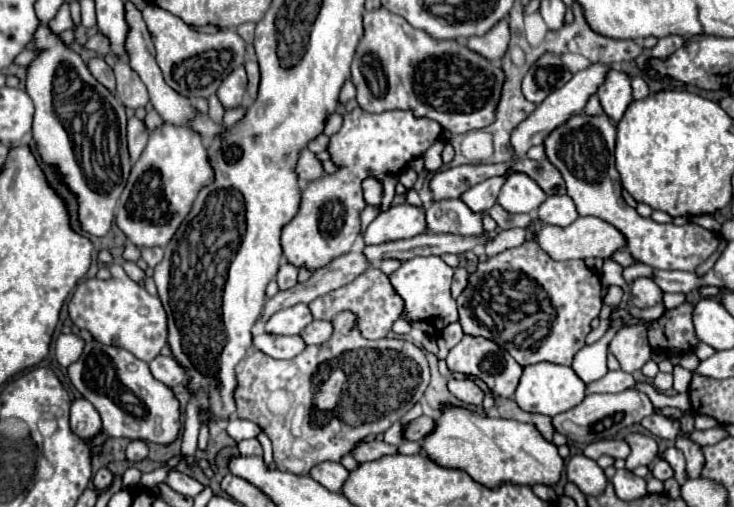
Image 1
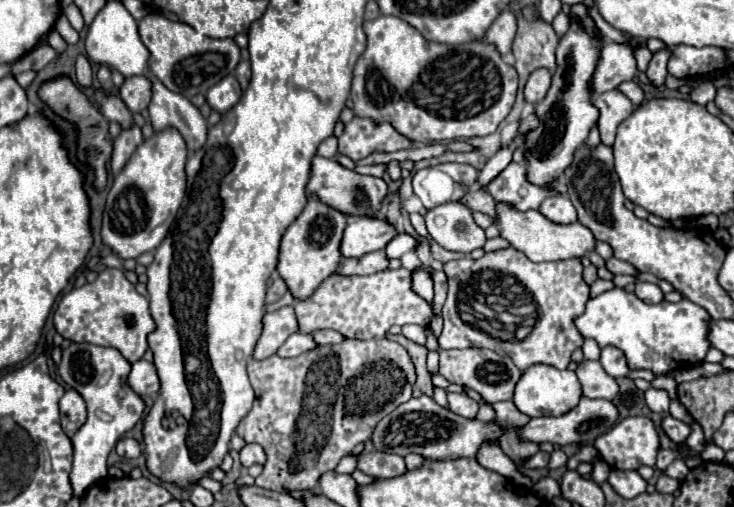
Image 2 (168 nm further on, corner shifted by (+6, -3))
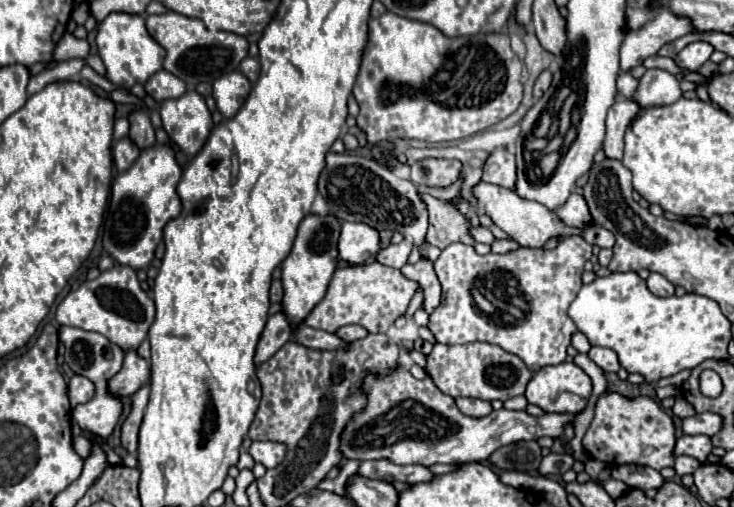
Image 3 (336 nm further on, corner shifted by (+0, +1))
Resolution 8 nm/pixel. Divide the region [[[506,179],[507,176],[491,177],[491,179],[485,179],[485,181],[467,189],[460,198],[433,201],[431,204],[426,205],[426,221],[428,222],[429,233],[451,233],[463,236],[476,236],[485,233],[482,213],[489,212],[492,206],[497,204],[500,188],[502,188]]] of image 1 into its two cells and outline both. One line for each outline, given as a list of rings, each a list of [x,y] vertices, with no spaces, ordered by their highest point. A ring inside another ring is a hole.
[[[507,176],[491,177],[481,183],[470,187],[462,193],[459,198],[470,209],[470,212],[483,216],[482,213],[489,212],[492,206],[497,204],[497,197],[500,194],[500,188],[506,182]]]
[[[459,198],[433,201],[426,205],[429,233],[476,236],[485,233],[482,216],[470,212]]]

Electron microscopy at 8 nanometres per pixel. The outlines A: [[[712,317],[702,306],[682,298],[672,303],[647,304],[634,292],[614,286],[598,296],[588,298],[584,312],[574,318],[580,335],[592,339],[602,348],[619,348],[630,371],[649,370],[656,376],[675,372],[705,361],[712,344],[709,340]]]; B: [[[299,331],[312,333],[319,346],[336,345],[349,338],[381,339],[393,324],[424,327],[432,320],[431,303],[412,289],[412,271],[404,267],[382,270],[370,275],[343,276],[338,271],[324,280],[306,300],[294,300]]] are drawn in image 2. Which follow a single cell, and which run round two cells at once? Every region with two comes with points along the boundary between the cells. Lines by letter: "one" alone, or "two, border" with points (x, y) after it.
A: one
B: two, border (312, 333), (316, 329), (330, 328), (336, 329), (345, 338)

